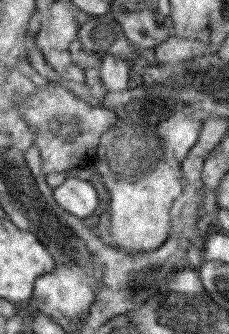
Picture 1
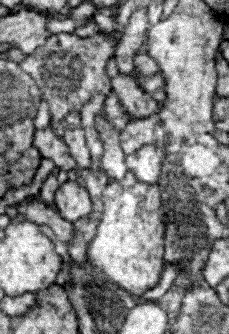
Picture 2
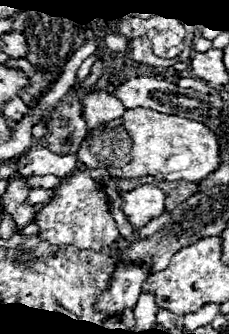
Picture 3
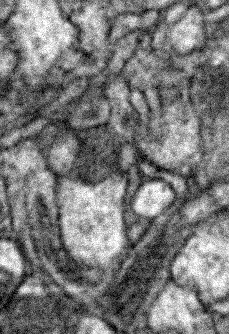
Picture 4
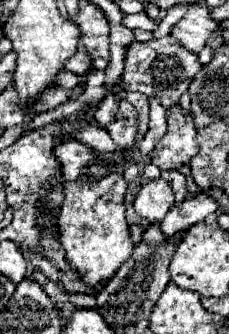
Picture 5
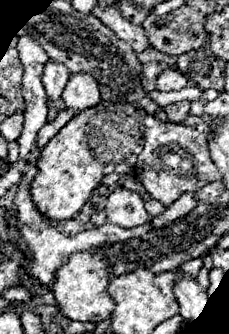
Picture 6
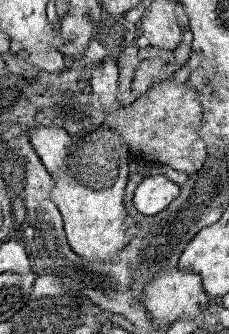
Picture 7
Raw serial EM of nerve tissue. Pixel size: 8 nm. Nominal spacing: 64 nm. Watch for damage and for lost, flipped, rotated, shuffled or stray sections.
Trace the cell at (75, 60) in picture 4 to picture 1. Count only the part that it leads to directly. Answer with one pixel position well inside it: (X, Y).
(175, 50)

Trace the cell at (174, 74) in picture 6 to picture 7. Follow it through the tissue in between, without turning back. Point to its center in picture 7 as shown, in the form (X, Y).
(104, 80)

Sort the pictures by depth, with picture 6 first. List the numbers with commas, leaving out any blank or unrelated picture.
6, 1, 7, 3, 4, 5, 2

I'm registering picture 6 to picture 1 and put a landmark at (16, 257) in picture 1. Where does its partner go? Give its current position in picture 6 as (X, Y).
(144, 299)

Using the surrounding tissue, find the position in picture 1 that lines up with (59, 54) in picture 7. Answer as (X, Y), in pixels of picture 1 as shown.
(158, 48)

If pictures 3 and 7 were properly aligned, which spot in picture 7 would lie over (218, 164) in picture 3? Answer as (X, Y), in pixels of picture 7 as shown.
(112, 264)

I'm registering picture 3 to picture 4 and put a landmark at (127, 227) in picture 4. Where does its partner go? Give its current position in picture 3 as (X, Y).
(177, 184)

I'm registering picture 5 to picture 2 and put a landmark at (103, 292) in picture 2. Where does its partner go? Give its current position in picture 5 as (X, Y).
(125, 292)

